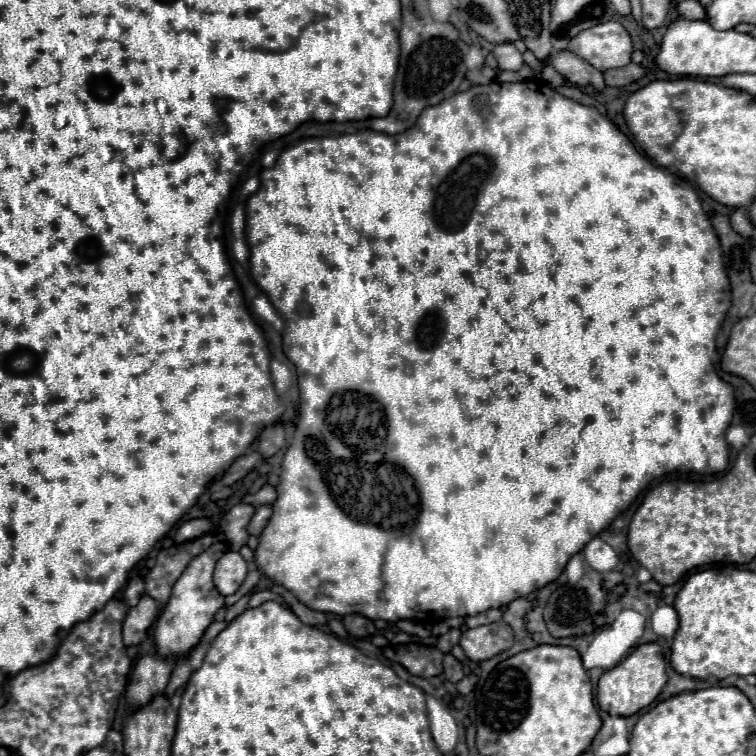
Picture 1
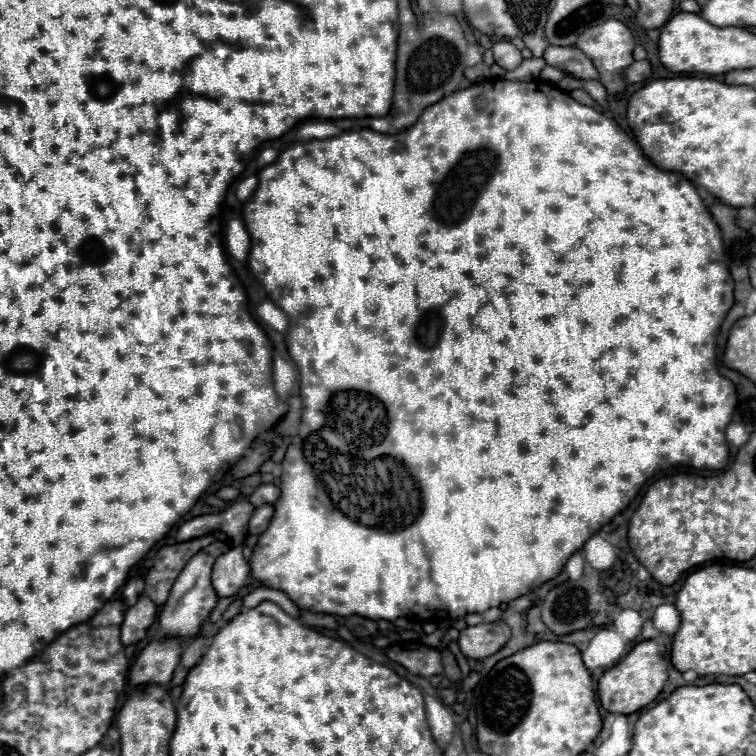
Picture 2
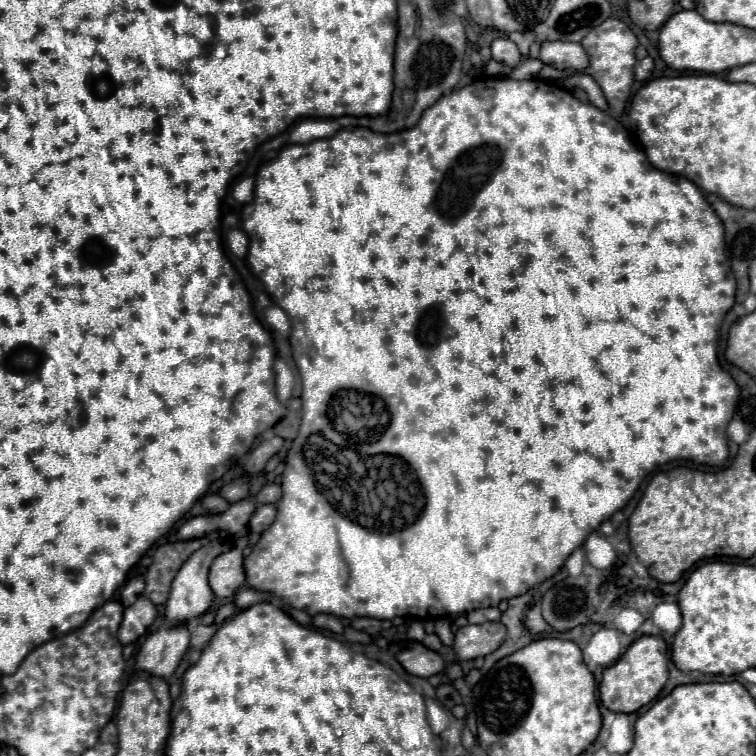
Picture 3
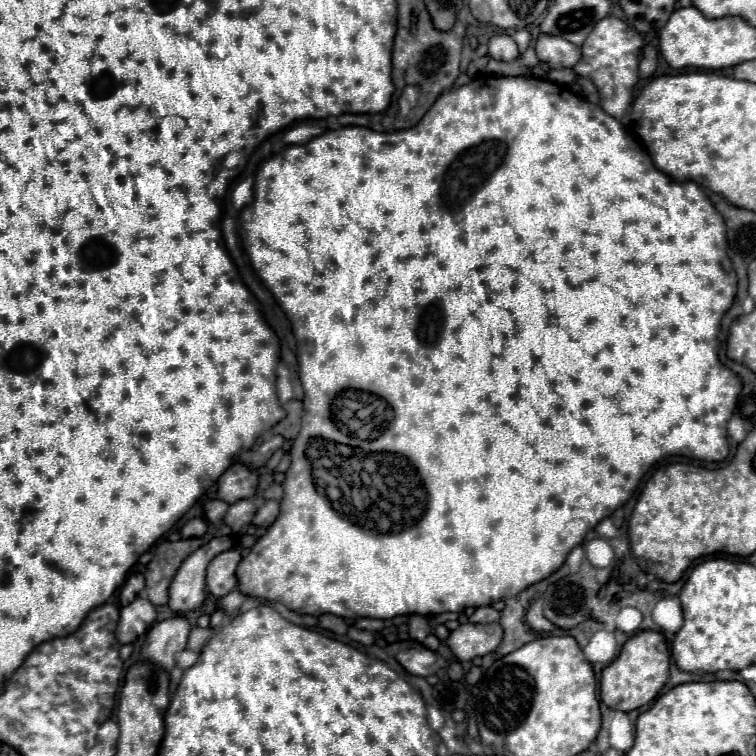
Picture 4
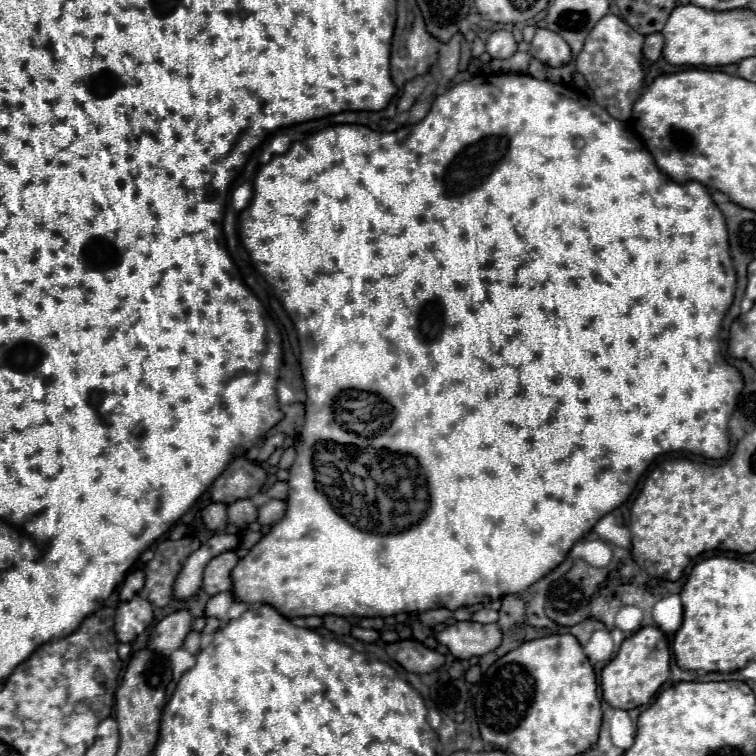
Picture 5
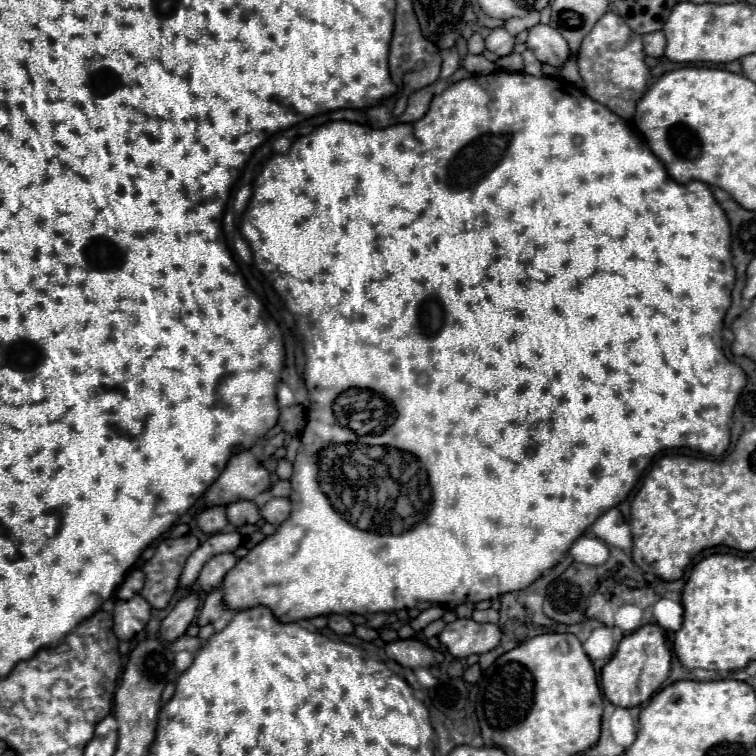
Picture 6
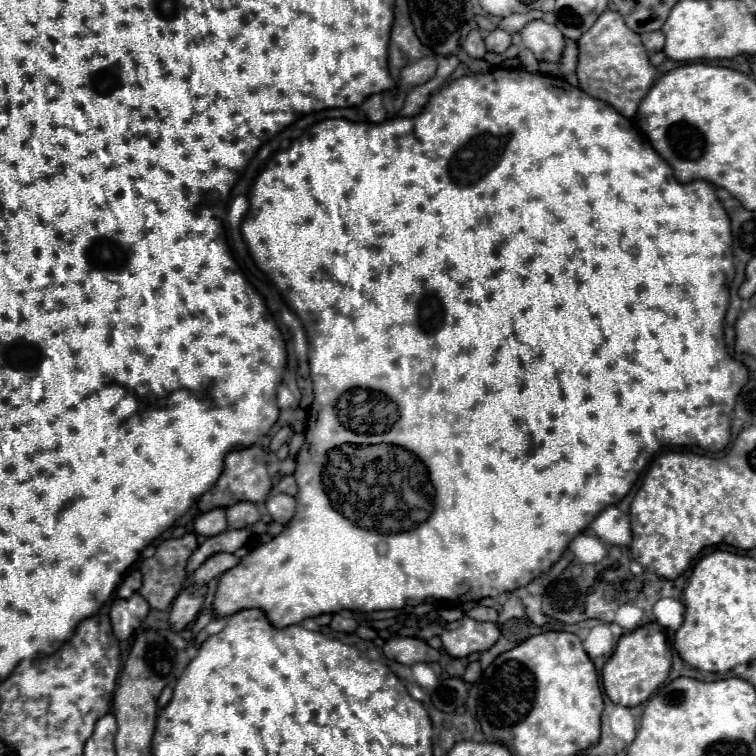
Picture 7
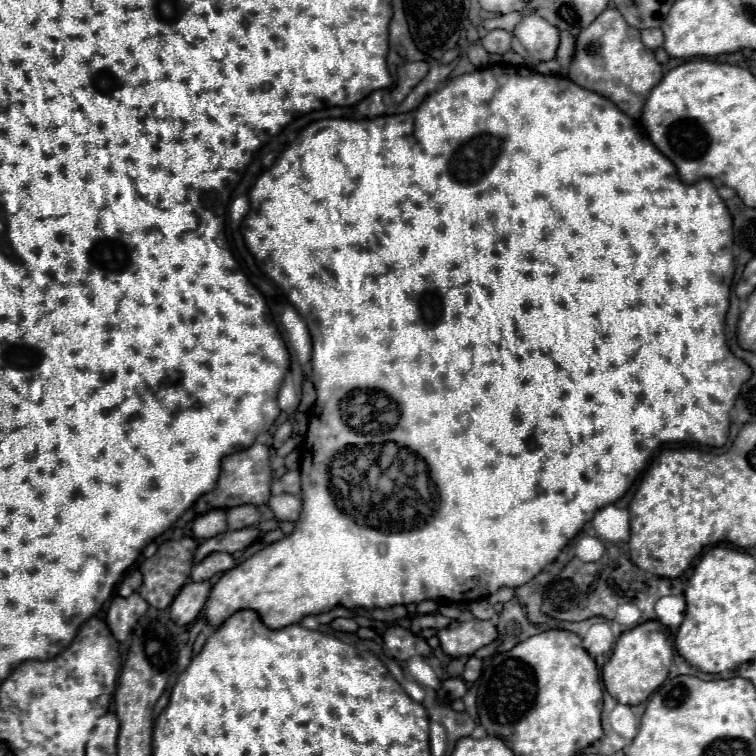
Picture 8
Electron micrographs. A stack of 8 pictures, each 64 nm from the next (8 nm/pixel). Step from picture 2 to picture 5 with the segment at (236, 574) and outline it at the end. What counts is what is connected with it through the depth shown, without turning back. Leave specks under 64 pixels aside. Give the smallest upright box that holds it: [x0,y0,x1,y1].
[202,552,239,596]

